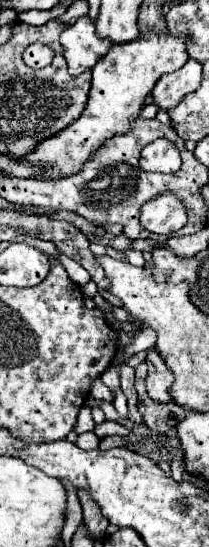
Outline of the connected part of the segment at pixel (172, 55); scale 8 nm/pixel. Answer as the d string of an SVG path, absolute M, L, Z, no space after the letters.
M141 31L139 39L135 41L111 45L109 53L103 55L93 67L93 85L81 117L59 131L55 137L41 141L31 155L25 155L21 159L29 163L47 163L47 169L41 177L65 177L77 173L105 139L129 131L129 123L139 117L143 99L153 91L157 79L165 73L177 71L187 59L189 55L185 49L185 35Z

